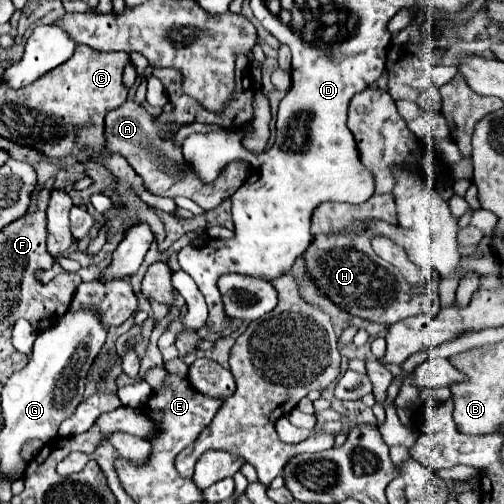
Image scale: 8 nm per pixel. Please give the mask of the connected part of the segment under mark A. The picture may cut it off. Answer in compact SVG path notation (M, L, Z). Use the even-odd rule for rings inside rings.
M126 100L122 106L108 112L104 120L104 148L112 148L112 152L118 152L124 156L130 166L142 176L144 186L158 196L186 196L194 200L202 208L216 208L222 200L230 198L246 180L246 164L236 160L230 162L224 172L218 176L212 184L202 184L196 174L190 170L190 166L182 158L182 150L172 144L172 140L160 140L158 128L154 126L154 116L150 116L142 106L134 104L132 100Z

